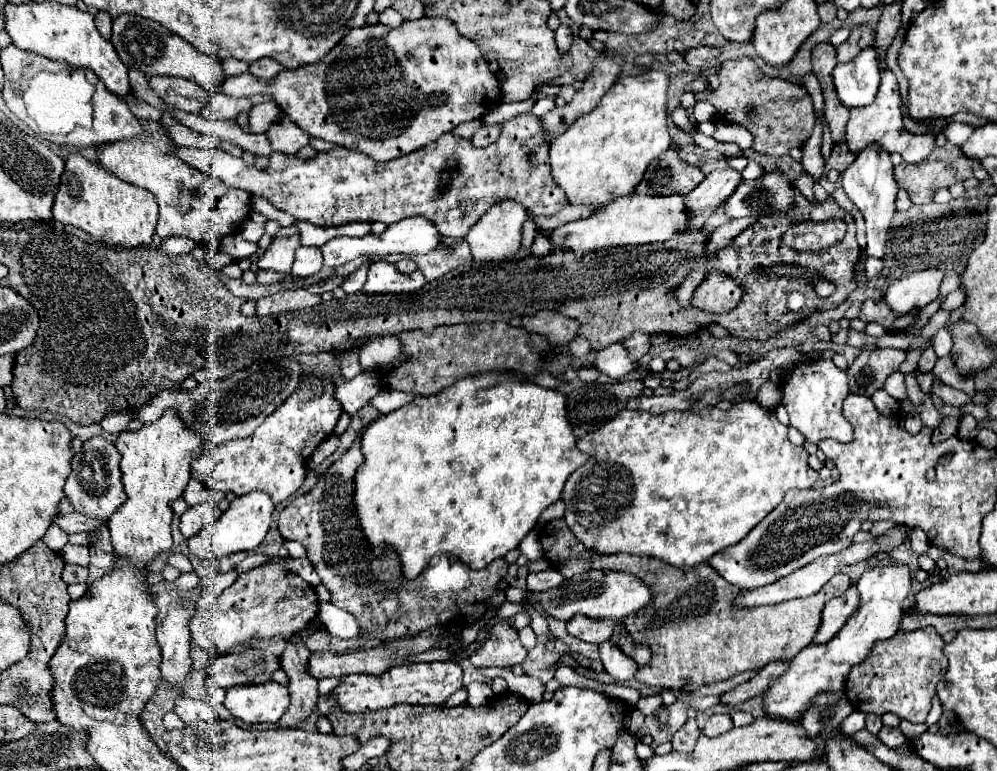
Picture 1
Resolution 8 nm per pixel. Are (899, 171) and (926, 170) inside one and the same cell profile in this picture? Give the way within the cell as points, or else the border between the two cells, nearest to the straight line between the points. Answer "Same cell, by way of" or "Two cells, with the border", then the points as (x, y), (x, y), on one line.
Same cell, by way of (900, 172)

